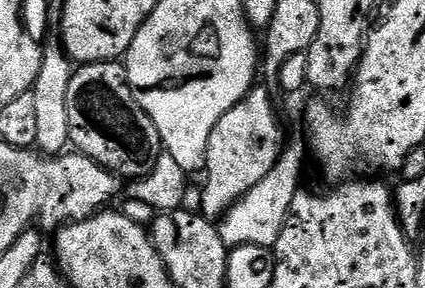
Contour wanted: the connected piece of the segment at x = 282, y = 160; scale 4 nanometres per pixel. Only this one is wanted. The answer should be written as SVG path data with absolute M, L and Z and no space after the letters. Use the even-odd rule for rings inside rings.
M293 147L287 148L286 151L284 148L278 154L277 164L271 169L271 173L267 173L267 177L263 177L259 185L252 187L242 199L237 200L220 216L219 230L226 248L232 249L243 245L272 248L283 229L283 221L291 209L291 201L302 187L301 155Z

